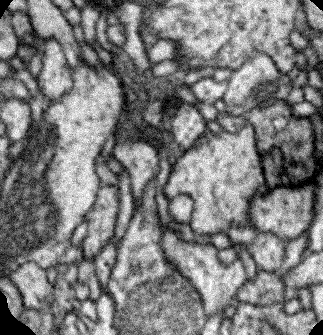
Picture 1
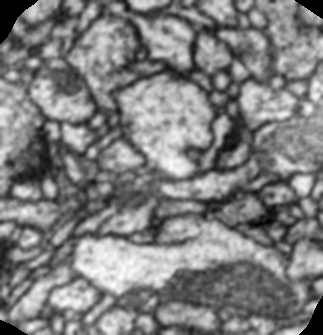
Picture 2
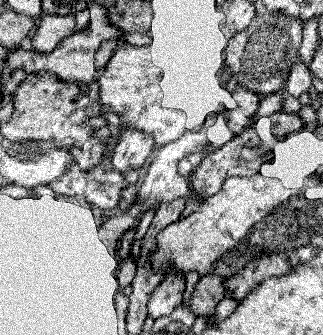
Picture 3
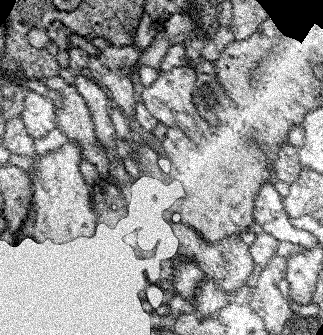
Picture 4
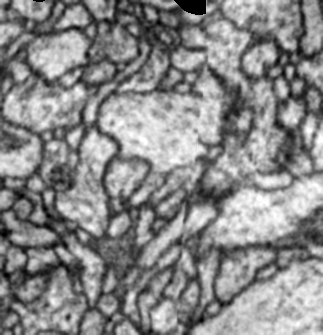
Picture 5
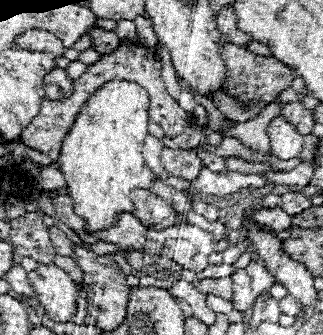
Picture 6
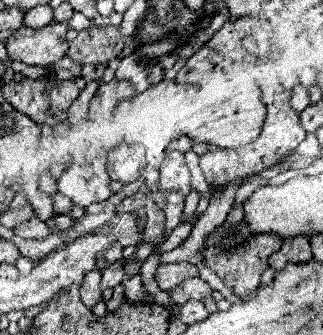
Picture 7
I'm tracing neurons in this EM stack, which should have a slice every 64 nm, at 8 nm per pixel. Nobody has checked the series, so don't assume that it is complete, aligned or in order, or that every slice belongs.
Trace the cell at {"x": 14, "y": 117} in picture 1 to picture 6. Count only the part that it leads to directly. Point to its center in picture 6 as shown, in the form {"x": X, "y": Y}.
{"x": 294, "y": 112}

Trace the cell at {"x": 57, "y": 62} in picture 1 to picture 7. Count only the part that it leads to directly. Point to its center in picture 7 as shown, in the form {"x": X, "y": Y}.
{"x": 170, "y": 276}

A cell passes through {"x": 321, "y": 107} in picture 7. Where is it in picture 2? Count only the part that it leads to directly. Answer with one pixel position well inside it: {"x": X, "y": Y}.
{"x": 276, "y": 195}

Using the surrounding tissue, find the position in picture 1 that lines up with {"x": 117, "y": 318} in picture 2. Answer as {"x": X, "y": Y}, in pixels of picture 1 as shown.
{"x": 26, "y": 117}

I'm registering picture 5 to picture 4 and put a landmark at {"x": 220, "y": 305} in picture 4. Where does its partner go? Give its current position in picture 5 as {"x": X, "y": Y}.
{"x": 261, "y": 24}

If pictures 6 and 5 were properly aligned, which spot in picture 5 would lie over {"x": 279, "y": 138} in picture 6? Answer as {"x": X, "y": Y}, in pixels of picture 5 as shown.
{"x": 166, "y": 308}

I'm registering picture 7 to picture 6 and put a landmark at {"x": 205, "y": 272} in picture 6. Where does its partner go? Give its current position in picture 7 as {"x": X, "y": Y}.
{"x": 55, "y": 195}

